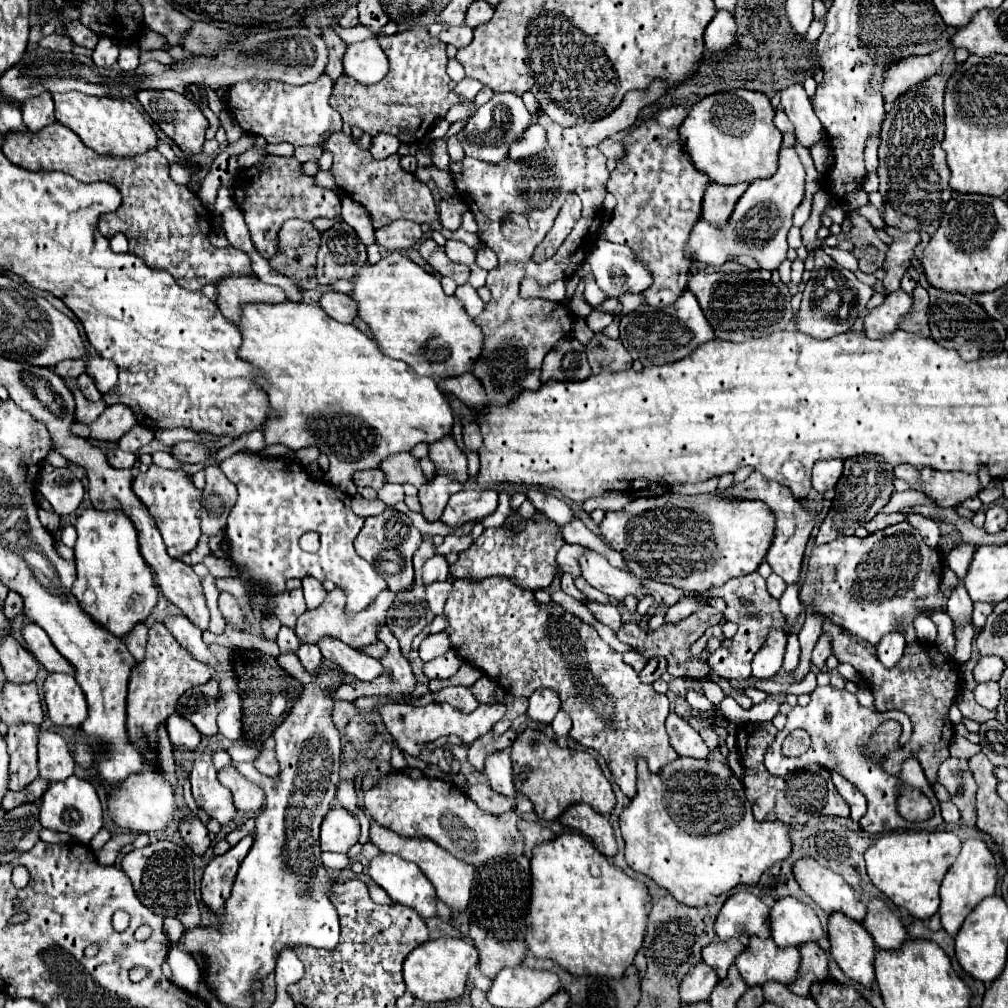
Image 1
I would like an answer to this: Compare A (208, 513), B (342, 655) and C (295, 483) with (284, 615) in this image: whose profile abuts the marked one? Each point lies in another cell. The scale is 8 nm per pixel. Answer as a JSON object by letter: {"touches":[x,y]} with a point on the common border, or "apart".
{"A":"apart","B":"apart","C":{"touches":[279,596]}}

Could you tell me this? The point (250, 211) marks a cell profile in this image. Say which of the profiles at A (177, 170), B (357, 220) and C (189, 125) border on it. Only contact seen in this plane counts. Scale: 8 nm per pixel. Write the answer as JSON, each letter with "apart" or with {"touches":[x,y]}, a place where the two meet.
{"A":"apart","B":{"touches":[340,207]},"C":"apart"}

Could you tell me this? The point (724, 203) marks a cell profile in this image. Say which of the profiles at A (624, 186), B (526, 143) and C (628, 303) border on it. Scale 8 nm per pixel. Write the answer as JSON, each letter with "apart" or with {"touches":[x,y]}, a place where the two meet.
{"A":{"touches":[702,199]},"B":"apart","C":"apart"}

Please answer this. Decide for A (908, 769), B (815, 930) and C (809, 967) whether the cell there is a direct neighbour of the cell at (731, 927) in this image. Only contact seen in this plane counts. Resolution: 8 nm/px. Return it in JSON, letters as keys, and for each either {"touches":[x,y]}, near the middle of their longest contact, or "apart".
{"A":"apart","B":{"touches":[769,923]},"C":"apart"}

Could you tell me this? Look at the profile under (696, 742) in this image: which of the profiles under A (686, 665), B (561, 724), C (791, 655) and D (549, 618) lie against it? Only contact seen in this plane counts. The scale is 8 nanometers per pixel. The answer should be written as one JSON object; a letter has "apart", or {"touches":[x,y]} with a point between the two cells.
{"A":"apart","B":"apart","C":"apart","D":{"touches":[668,735]}}

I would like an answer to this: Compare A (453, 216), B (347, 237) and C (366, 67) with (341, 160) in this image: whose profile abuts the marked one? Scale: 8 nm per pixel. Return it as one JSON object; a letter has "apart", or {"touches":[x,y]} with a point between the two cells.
{"A":{"touches":[444,227]},"B":"apart","C":"apart"}

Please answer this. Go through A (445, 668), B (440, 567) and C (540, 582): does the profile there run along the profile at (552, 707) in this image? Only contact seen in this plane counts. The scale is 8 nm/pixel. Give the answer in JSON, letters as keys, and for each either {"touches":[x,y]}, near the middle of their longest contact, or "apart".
{"A":"apart","B":"apart","C":"apart"}

